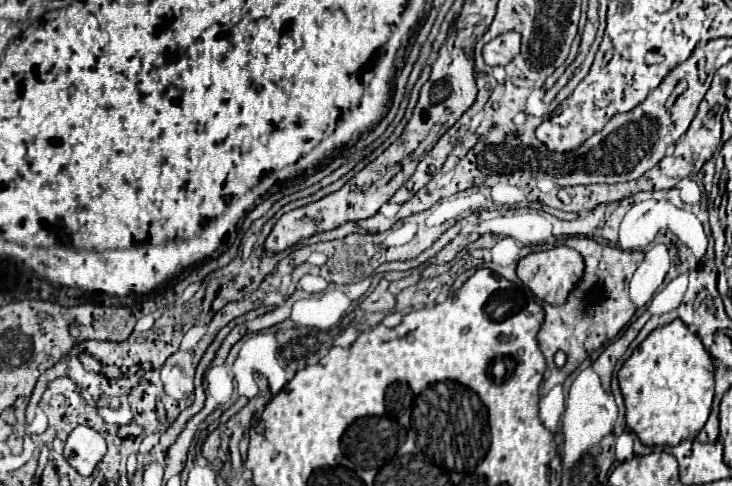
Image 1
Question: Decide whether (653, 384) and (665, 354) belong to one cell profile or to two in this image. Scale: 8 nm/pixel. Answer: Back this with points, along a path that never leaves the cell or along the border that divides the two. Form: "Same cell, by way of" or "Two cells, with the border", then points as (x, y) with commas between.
Same cell, by way of (662, 370)

